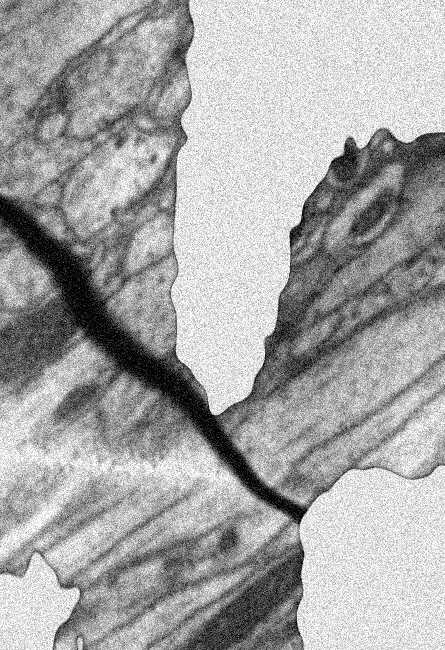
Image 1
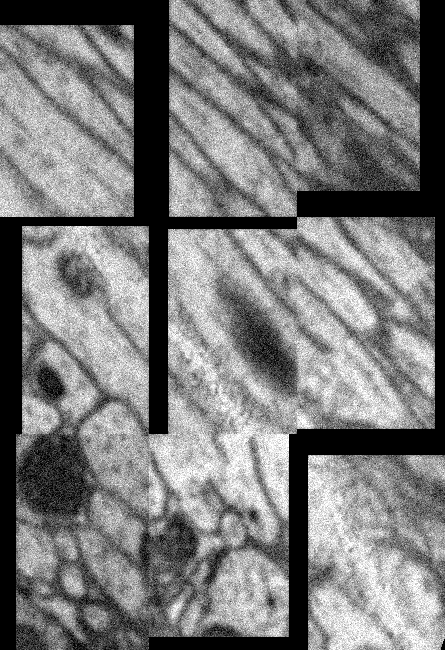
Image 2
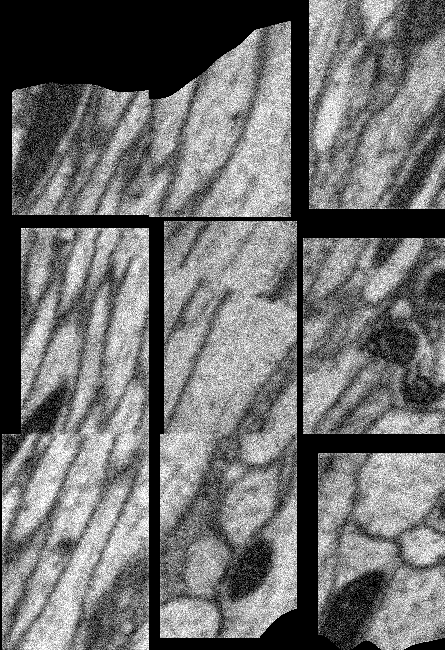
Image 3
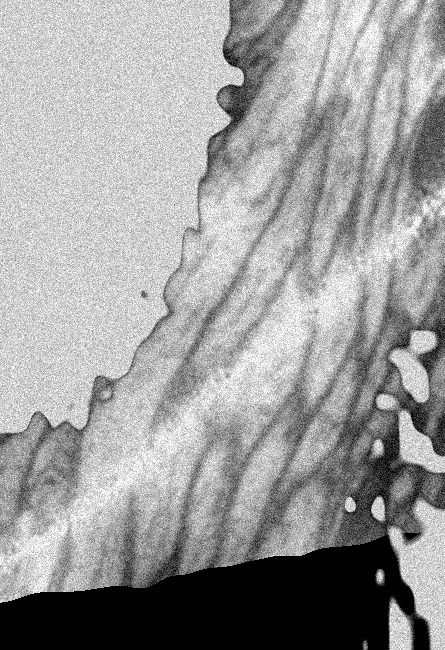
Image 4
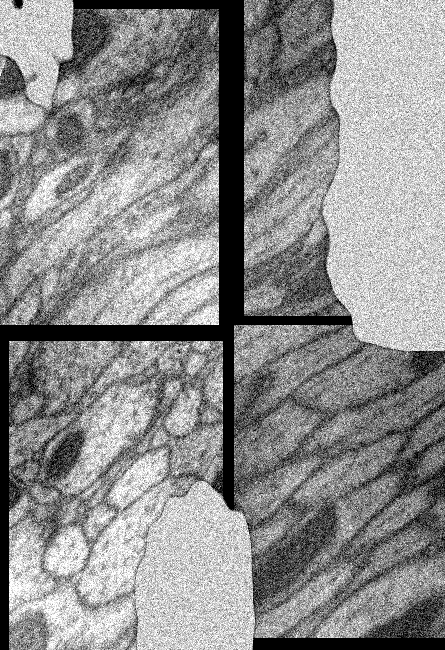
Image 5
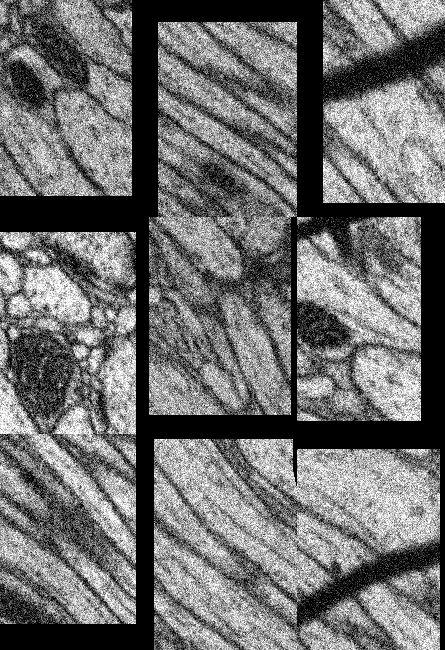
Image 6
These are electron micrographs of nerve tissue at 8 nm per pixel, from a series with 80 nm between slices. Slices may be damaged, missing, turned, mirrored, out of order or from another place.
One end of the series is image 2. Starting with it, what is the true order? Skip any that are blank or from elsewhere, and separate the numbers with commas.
2, 6, 4, 3, 1, 5

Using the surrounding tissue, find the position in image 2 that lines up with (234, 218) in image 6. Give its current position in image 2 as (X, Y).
(283, 594)

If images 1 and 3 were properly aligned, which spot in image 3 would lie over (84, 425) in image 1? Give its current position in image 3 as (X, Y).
(219, 563)

